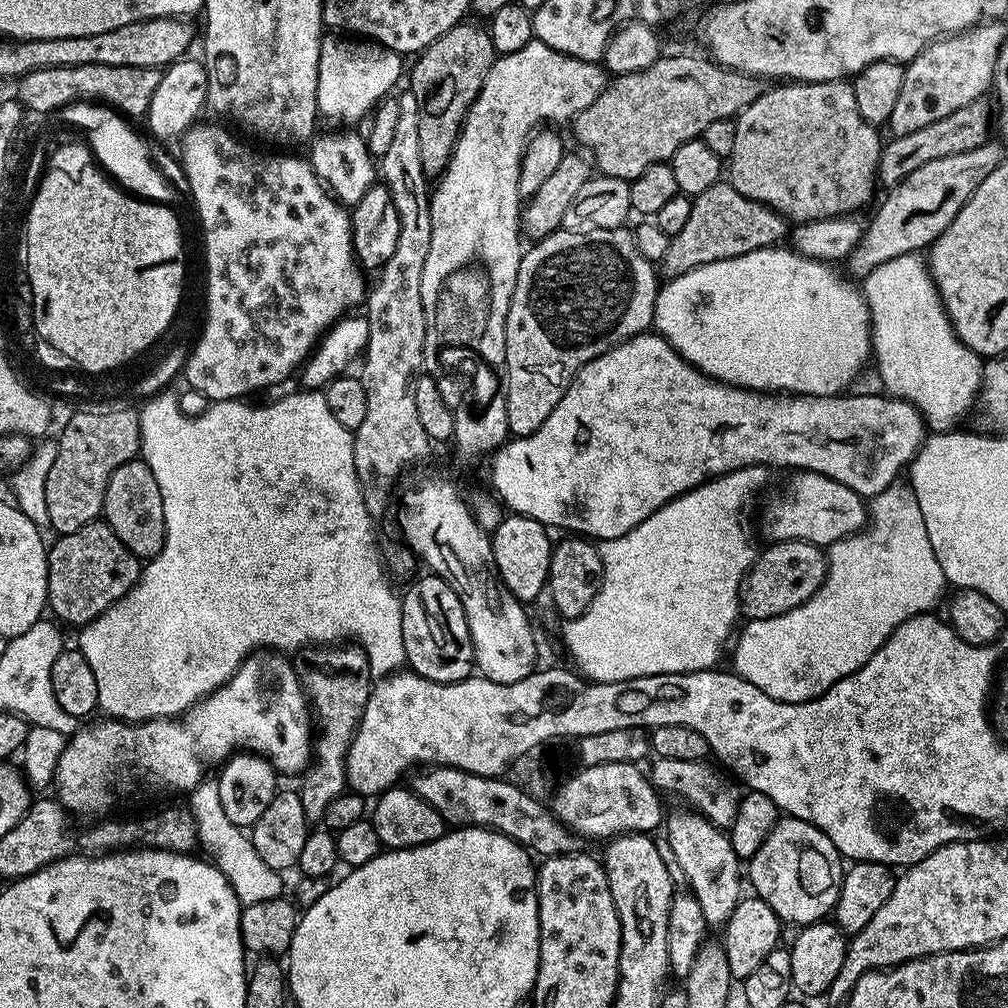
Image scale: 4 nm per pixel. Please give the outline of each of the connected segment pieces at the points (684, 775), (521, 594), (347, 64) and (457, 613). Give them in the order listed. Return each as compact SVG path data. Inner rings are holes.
M656 758L651 762L653 764L650 779L657 792L665 797L677 796L684 803L681 805L687 806L693 812L702 814L714 826L725 830L732 827L734 814L738 814L742 788L727 771L721 770L715 763L712 763L713 765L708 764L707 759L695 760L694 762L678 762L677 760Z
M515 514L505 515L504 520L490 534L490 547L492 550L492 561L496 564L496 569L500 575L500 581L522 602L536 600L545 591L548 582L548 571L550 570L550 558L554 540L548 537L549 529L542 522L538 522L529 516L517 516Z
M328 34L321 39L320 42L320 53L318 54L318 94L316 95L316 111L319 113L321 117L324 116L328 120L333 120L334 123L340 124L336 126L356 126L356 123L359 122L360 119L367 117L369 113L375 109L376 105L380 103L381 100L384 99L385 96L389 95L393 91L392 87L395 86L396 83L400 80L400 75L405 75L406 72L406 64L404 68L404 60L405 57L401 55L399 52L395 52L394 50L390 50L386 46L382 46L381 44L375 43L367 38L348 38L352 40L343 40L343 35L340 34Z
M424 574L421 580L415 580L411 581L413 584L409 586L408 593L403 593L400 602L402 646L407 667L439 684L468 679L473 675L476 655L460 596L435 574Z

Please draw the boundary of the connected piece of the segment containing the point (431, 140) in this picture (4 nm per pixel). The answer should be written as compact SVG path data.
M461 22L456 24L442 38L438 38L430 47L424 49L415 57L416 65L411 65L412 84L410 91L414 98L418 98L418 154L422 157L422 170L429 178L436 178L443 173L444 165L452 157L452 151L456 140L460 136L460 128L464 125L464 119L468 117L470 106L474 98L482 90L486 82L486 74L490 74L490 66L496 61L497 53L492 45L492 39L487 27L481 24L468 24Z

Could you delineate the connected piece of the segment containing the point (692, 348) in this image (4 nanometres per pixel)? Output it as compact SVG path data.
M773 246L771 248L763 248L762 250L754 250L750 254L742 254L738 258L726 258L722 262L710 262L709 264L703 264L702 266L698 266L697 268L691 268L686 274L682 274L681 276L671 277L667 282L668 284L661 283L659 285L657 294L656 294L656 305L654 306L654 314L652 315L652 323L654 325L655 331L659 333L659 335L664 337L664 341L668 343L670 347L687 364L693 364L695 368L698 369L699 372L704 373L705 376L711 376L713 380L720 380L724 384L732 384L736 388L751 388L753 390L763 390L768 394L799 394L802 396L834 396L845 391L844 388L848 383L851 382L852 379L855 378L856 375L859 374L860 371L864 368L864 363L869 363L870 360L870 349L872 346L872 326L868 323L868 303L864 300L864 293L861 291L859 287L856 288L851 279L847 275L841 274L839 276L838 273L835 272L833 265L831 263L825 262L819 258L813 258L805 253L797 252L788 246Z

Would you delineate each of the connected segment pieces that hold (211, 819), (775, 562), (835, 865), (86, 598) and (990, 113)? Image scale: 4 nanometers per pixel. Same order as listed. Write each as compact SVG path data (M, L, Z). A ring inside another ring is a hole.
M205 778L187 797L187 807L192 814L192 827L196 830L199 847L209 852L211 863L216 865L230 882L230 890L238 898L241 906L254 902L266 902L270 898L284 896L285 877L275 872L254 850L252 837L245 829L239 828L230 818L226 818L226 810L222 810L222 794L218 794L218 783L215 779Z
M778 540L767 546L769 548L765 552L761 551L757 555L744 577L743 584L738 589L740 606L748 620L774 618L802 606L802 602L806 602L820 589L828 573L828 557L821 545L811 544L805 540Z
M787 814L777 819L774 830L766 834L766 842L758 846L746 864L746 880L785 925L803 926L823 921L835 909L846 871L840 851L810 822Z
M93 522L82 526L82 530L74 530L74 534L57 535L55 539L48 548L47 607L61 625L83 626L96 620L140 578L141 561L122 546L118 534L108 524Z
M981 98L966 106L958 106L954 114L946 114L946 118L938 118L938 122L930 122L930 126L922 126L922 130L914 130L914 134L892 136L880 149L880 170L878 180L885 189L893 188L898 182L910 178L914 170L926 166L926 162L934 162L934 158L946 158L950 154L966 154L978 146L989 143L988 131L994 128L994 108L987 99Z

